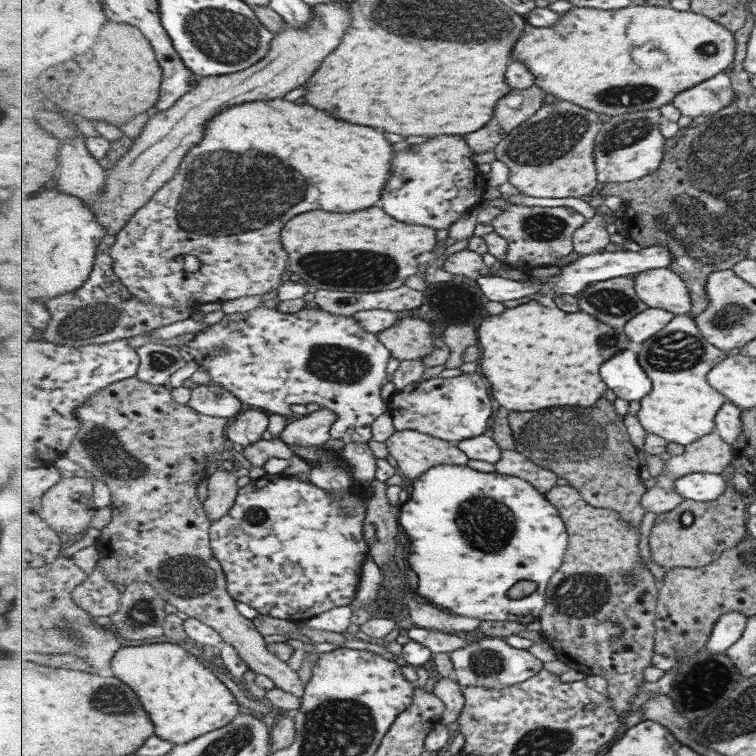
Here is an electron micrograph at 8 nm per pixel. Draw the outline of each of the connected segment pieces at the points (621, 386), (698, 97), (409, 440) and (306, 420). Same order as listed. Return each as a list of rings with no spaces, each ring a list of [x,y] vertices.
[[[637,346],[629,348],[603,366],[603,380],[607,386],[617,397],[629,403],[643,401],[654,389],[654,382],[637,358],[637,351]]]
[[[723,73],[679,94],[672,104],[683,116],[708,118],[727,108],[735,100],[736,93],[731,77],[728,73]]]
[[[418,430],[397,431],[385,443],[402,474],[410,479],[416,479],[439,464],[469,464],[467,454],[463,454],[457,444]]]
[[[320,408],[289,423],[280,440],[292,449],[293,446],[322,446],[331,438],[331,426],[337,419],[339,416],[333,410]]]

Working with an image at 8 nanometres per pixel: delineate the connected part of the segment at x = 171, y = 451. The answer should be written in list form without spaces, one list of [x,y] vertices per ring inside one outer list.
[[[136,376],[107,386],[87,404],[79,406],[75,413],[83,428],[65,455],[81,466],[83,473],[103,480],[111,490],[112,521],[101,529],[95,543],[99,553],[102,553],[97,568],[106,570],[111,582],[119,582],[123,586],[132,582],[153,585],[167,599],[167,603],[217,630],[223,643],[235,646],[256,674],[265,674],[277,688],[303,697],[305,681],[291,670],[287,662],[271,652],[254,620],[245,618],[237,610],[237,600],[228,591],[226,572],[211,545],[210,529],[213,523],[205,502],[199,500],[197,486],[210,476],[207,472],[207,454],[218,457],[219,452],[225,450],[225,430],[228,429],[229,420],[201,414],[189,405],[175,401],[171,388],[166,385],[154,385]]]

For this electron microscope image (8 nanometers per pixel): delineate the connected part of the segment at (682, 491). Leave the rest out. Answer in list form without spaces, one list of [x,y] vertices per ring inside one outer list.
[[[693,473],[675,480],[676,494],[699,502],[718,501],[727,492],[725,473]]]

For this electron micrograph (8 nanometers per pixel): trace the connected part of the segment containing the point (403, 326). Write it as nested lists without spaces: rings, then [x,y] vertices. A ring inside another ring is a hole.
[[[401,315],[397,326],[379,332],[378,337],[386,343],[391,355],[398,361],[419,360],[429,356],[437,348],[433,327],[419,318]]]

